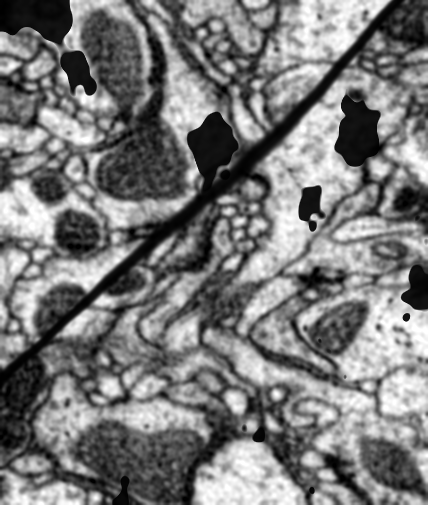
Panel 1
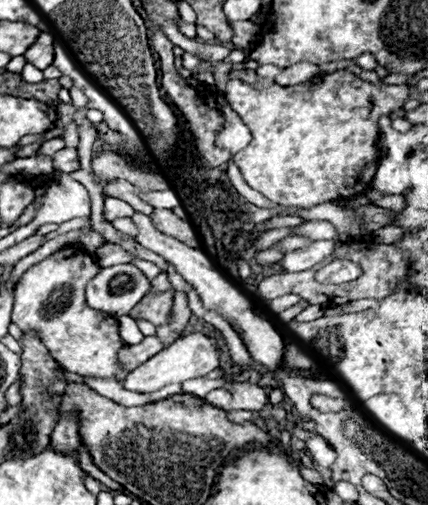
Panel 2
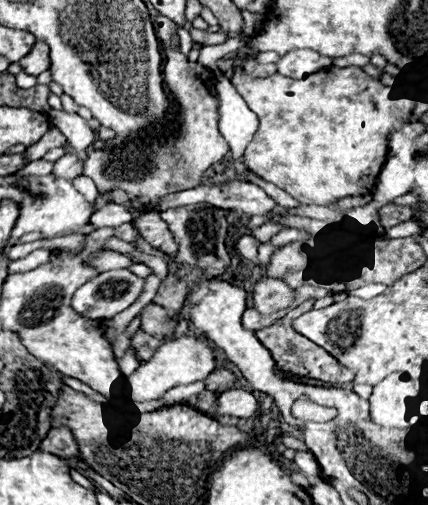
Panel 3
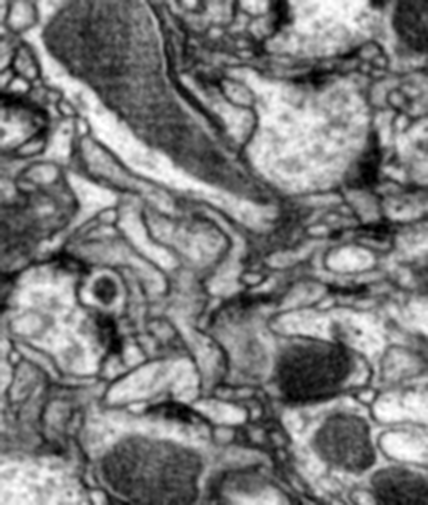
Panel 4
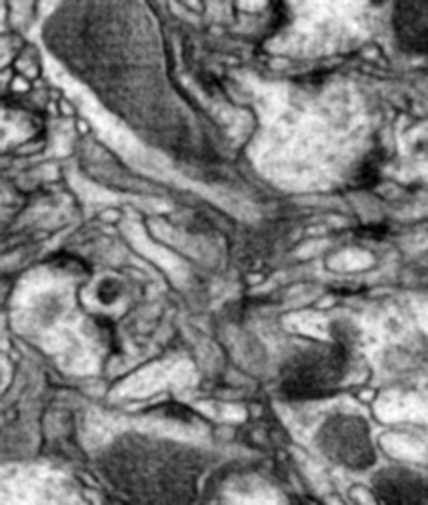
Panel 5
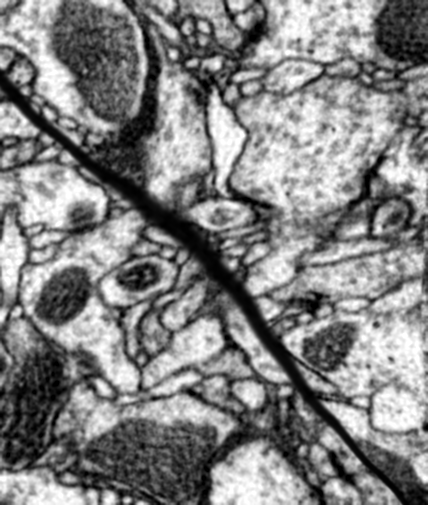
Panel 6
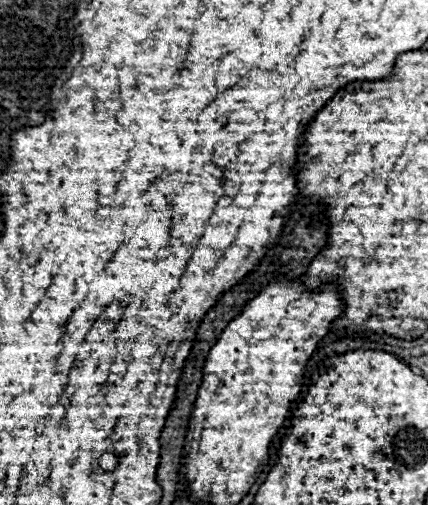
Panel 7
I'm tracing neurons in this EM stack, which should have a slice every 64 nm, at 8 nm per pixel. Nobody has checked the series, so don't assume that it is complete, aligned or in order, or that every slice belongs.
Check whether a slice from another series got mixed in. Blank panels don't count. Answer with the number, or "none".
7

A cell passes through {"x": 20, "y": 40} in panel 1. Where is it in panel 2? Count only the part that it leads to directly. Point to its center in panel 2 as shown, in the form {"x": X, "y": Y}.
{"x": 15, "y": 40}

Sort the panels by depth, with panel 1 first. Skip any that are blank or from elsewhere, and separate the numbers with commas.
1, 6, 3, 2, 5, 4

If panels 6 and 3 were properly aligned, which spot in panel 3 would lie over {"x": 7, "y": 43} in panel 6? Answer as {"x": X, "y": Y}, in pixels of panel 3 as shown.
{"x": 28, "y": 26}

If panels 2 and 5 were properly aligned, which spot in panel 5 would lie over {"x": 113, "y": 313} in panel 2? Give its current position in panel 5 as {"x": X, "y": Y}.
{"x": 105, "y": 320}

